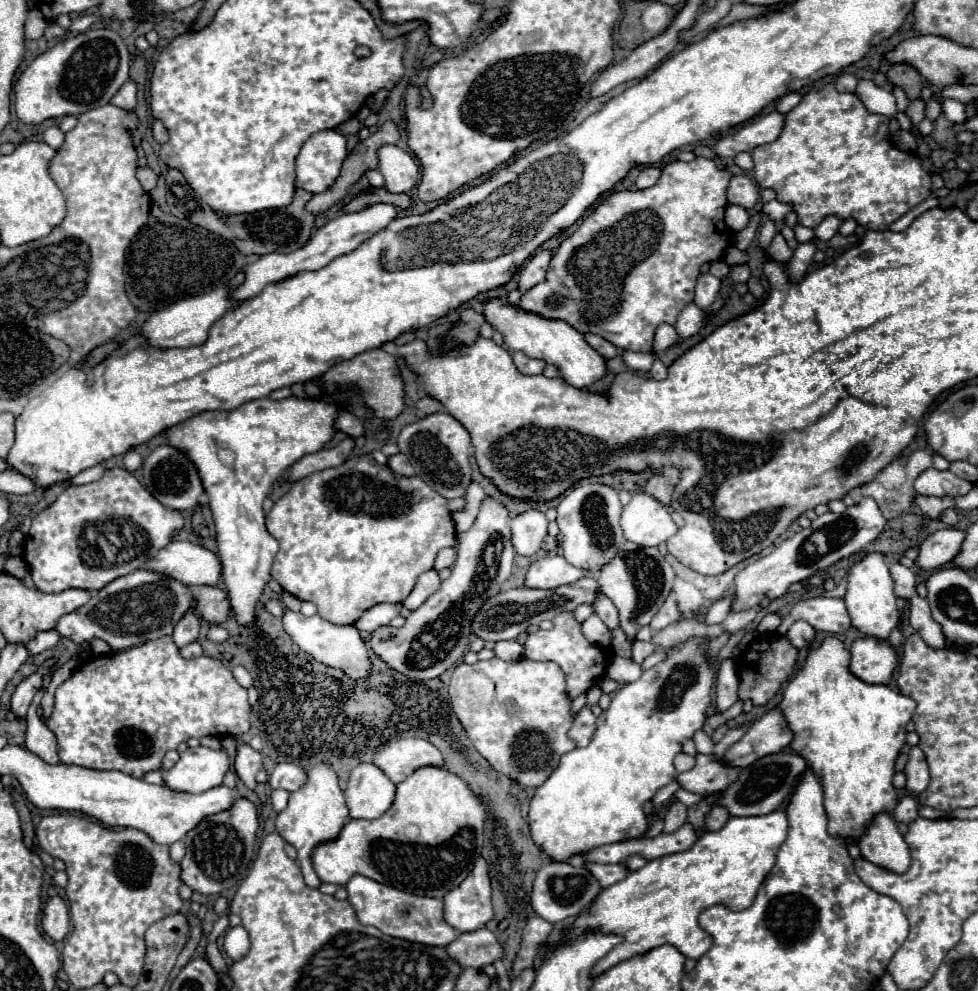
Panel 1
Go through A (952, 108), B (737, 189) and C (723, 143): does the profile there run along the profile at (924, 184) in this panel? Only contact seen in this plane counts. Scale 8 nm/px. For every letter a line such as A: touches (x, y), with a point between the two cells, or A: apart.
A: apart
B: touches (755, 181)
C: touches (772, 140)

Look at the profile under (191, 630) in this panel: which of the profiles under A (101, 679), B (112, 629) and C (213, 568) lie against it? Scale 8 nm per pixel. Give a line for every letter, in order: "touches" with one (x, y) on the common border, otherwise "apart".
A: touches (174, 642)
B: touches (183, 617)
C: apart

